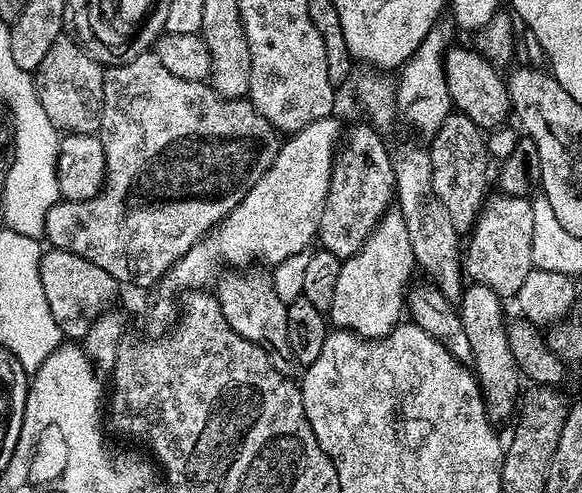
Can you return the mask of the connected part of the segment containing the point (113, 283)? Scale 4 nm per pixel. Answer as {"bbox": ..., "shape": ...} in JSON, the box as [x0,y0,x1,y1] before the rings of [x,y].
{"bbox":[39,247,121,342],"shape":[[[48,247],[43,253],[39,269],[45,299],[49,301],[49,310],[53,310],[53,322],[57,322],[60,333],[71,342],[82,341],[82,336],[94,326],[103,308],[110,309],[115,295],[121,291],[119,281],[109,273],[69,250]]]}

